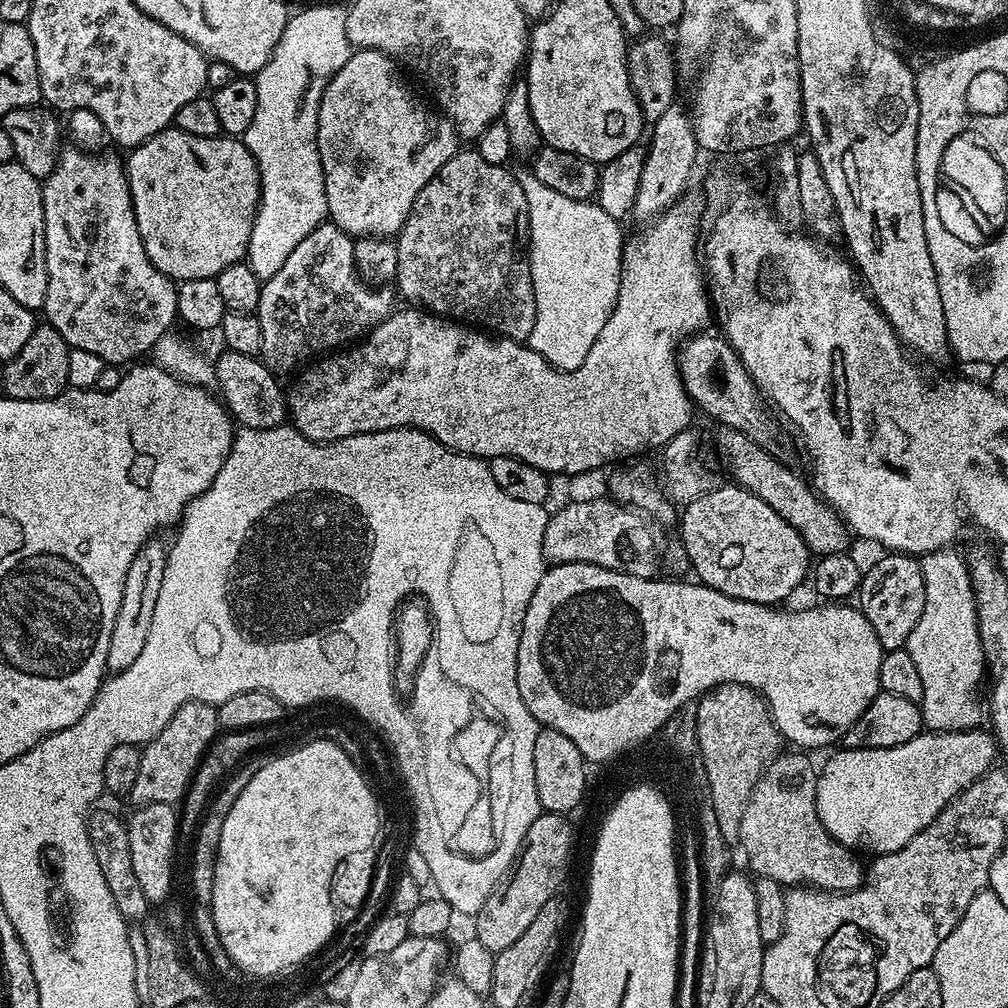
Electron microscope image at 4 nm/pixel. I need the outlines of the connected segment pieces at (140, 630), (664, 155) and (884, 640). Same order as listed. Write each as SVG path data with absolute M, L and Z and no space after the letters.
M153 538L140 547L138 554L130 562L130 570L126 570L126 586L122 590L122 602L118 606L118 618L114 618L114 630L110 630L109 673L126 670L126 666L131 666L134 658L142 654L142 646L146 646L146 634L150 634L150 621L154 619L154 606L158 602L162 578L166 574L167 557L166 544L160 538Z
M673 106L662 114L651 125L652 141L646 144L644 153L644 165L642 166L642 178L638 181L638 198L634 198L632 216L635 219L651 222L657 216L681 199L684 187L688 184L688 179L692 176L692 167L696 164L696 152L698 145L691 115L684 112L680 106Z
M884 554L869 572L867 569L861 575L858 607L864 613L866 622L870 622L885 652L892 652L907 645L910 630L918 626L918 618L922 618L925 606L926 582L922 578L920 560L915 555Z

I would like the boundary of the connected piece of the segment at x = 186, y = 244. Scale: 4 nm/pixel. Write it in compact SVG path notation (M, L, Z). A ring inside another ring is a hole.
M169 126L131 149L127 156L128 189L132 195L138 234L142 234L142 246L146 246L150 262L154 262L162 274L174 282L214 278L226 270L226 266L239 264L247 257L250 230L254 230L256 205L260 202L260 171L254 154L250 154L243 139L227 134L198 138L186 134L186 130Z

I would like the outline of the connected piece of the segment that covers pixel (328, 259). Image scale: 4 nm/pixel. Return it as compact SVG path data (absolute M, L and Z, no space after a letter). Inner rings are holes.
M331 222L319 224L310 234L306 234L306 238L302 238L302 242L298 242L298 246L294 246L290 258L282 262L282 270L278 270L274 278L261 283L260 301L255 311L262 326L260 356L265 366L272 372L283 374L291 368L299 369L307 365L317 354L328 354L333 350L343 349L367 336L387 316L392 315L397 307L397 297L393 289L388 286L369 286L365 283L360 273L356 271L352 253L353 243L353 237L341 230L337 224Z

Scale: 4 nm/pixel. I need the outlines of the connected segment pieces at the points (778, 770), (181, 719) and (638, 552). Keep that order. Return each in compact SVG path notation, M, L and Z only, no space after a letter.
M784 750L765 768L742 814L739 847L744 847L744 856L756 876L774 878L785 886L853 892L865 879L865 869L820 821L816 805L818 768L804 756L800 750Z
M186 702L162 730L143 745L140 757L142 758L142 770L138 778L134 778L134 786L130 793L133 805L146 804L170 804L175 805L183 801L184 793L188 785L192 783L192 776L196 773L196 767L204 757L212 741L218 735L218 721L216 708L206 702Z
M611 498L600 500L573 500L565 508L553 511L546 522L546 534L542 534L542 554L549 565L593 564L606 570L630 574L638 578L653 579L662 568L662 549L666 539L661 525L651 516L627 505L618 504Z

